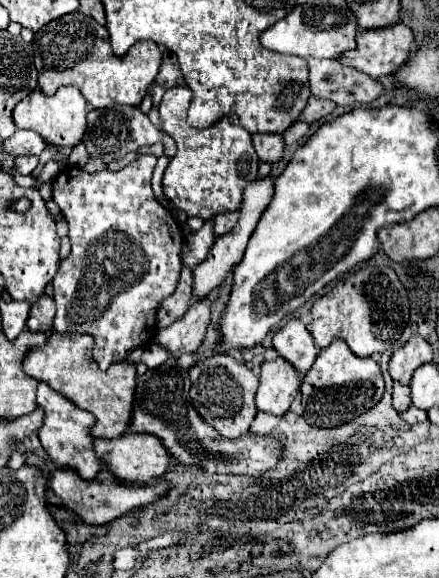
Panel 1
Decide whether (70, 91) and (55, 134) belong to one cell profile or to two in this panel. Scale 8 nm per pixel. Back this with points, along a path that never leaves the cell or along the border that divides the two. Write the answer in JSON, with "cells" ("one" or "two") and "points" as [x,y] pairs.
{"cells":"one","points":[[63,113]]}

